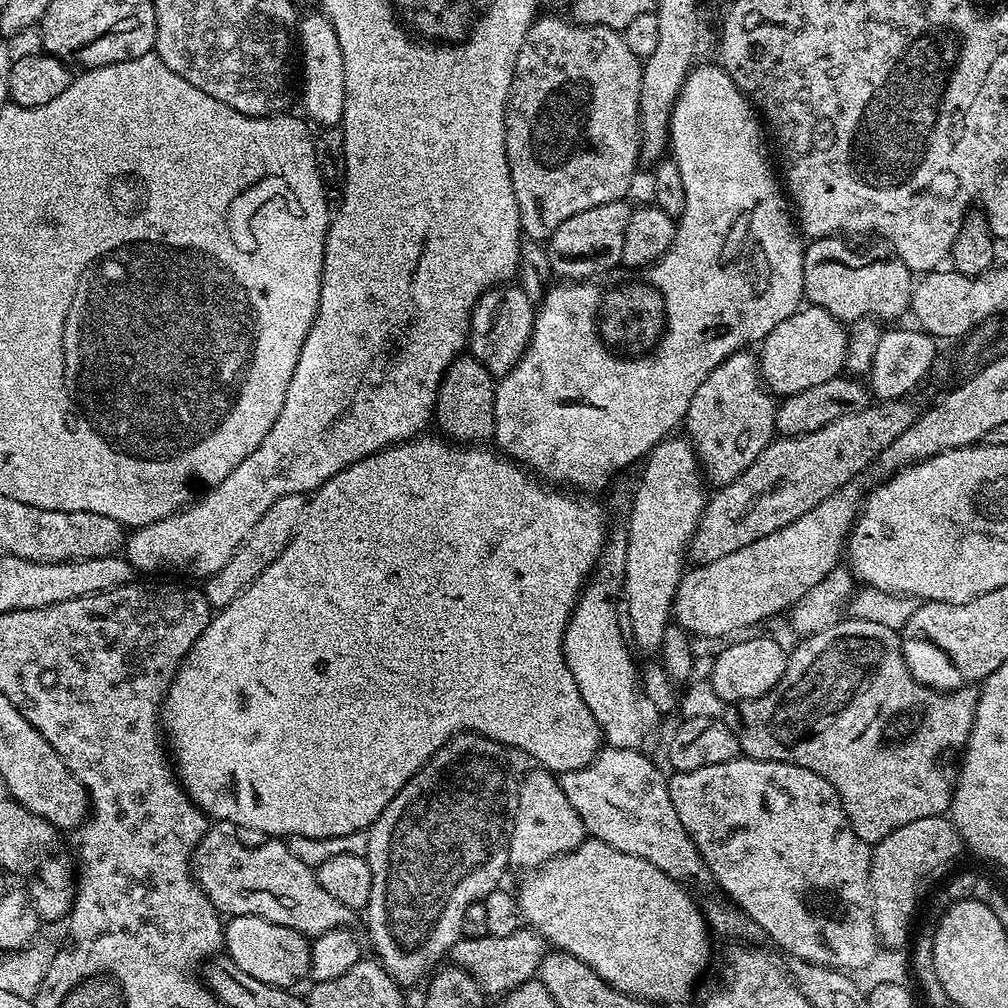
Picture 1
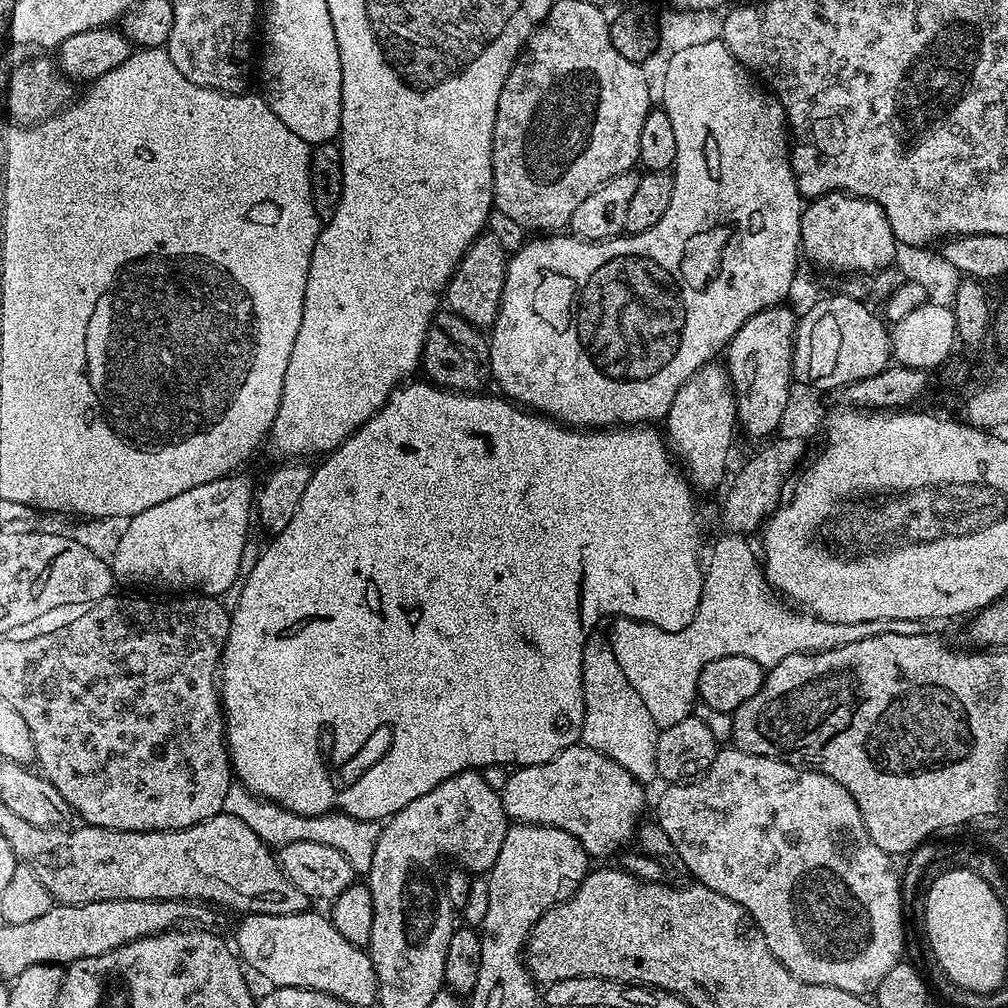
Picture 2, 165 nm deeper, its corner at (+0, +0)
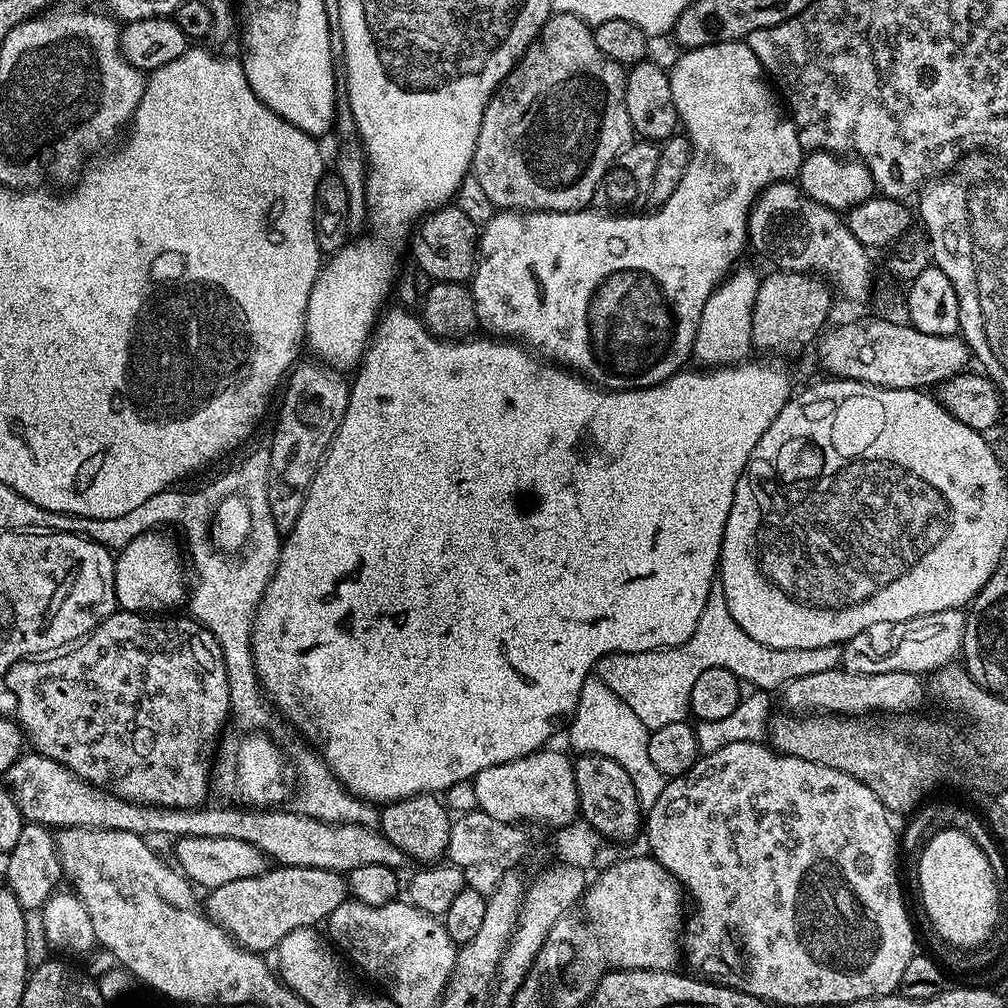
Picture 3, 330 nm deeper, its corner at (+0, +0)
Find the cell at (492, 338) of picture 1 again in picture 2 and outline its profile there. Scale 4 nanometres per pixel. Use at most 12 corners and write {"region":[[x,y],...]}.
{"region":[[489,230],[448,280],[447,307],[491,329],[506,252]]}

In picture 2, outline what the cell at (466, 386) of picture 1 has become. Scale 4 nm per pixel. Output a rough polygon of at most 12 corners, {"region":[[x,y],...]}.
{"region":[[451,310],[426,334],[422,372],[436,387],[490,384],[485,333]]}

